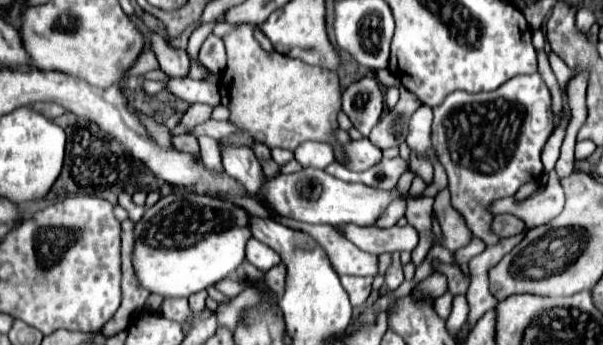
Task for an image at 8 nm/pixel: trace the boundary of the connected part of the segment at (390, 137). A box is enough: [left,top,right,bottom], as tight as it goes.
[369,87,421,149]

